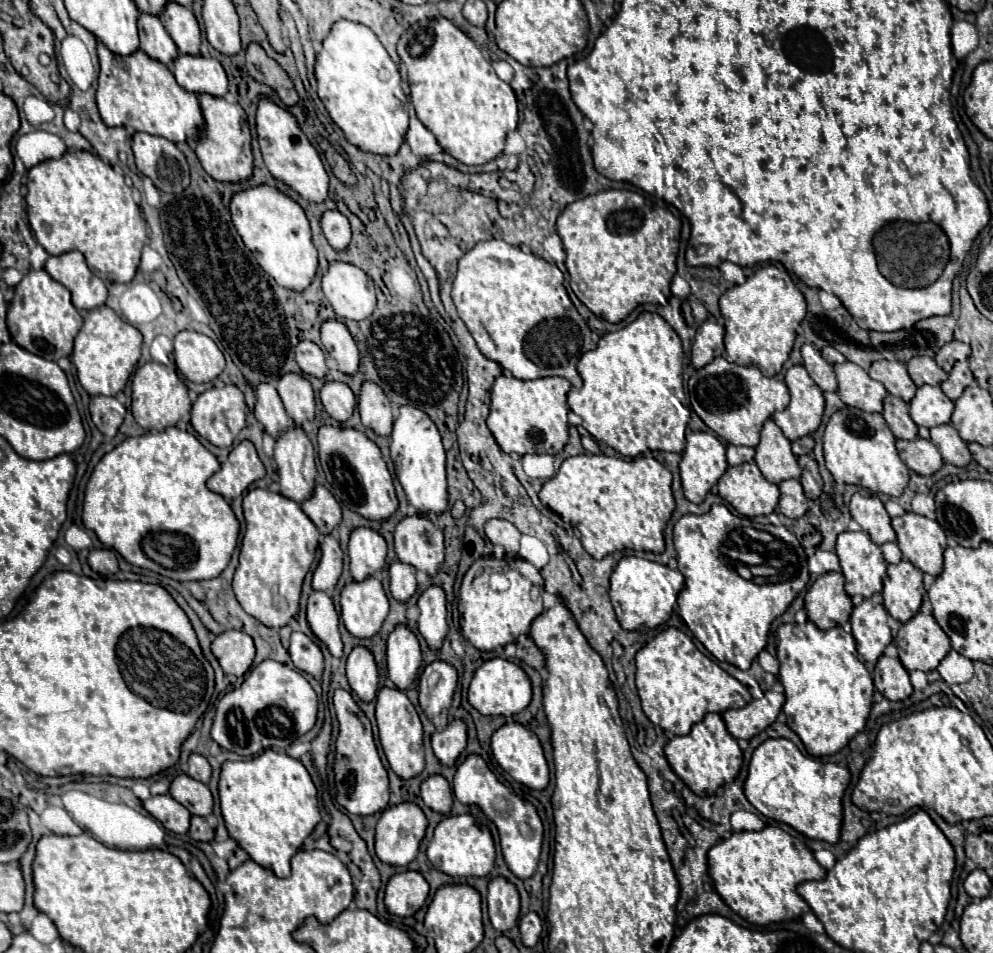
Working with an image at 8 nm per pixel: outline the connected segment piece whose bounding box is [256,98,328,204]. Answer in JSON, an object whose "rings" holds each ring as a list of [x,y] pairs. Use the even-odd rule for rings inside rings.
{"rings":[[[260,98],[258,104],[258,114],[256,114],[256,128],[258,128],[258,142],[262,150],[264,164],[268,172],[296,190],[304,200],[308,202],[324,202],[328,196],[328,174],[324,170],[324,164],[318,156],[318,152],[312,148],[304,132],[300,130],[296,118],[286,110],[276,106],[268,98]]]}

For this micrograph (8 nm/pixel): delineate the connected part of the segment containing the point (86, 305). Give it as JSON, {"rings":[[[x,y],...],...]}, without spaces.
{"rings":[[[80,252],[50,256],[44,270],[70,290],[72,304],[78,310],[92,310],[106,302],[108,290],[104,282],[92,274]]]}

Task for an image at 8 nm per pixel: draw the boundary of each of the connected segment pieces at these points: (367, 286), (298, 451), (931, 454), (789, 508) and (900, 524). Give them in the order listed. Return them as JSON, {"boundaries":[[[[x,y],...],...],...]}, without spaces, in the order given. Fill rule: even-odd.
{"boundaries":[[[[332,262],[322,278],[322,290],[340,318],[360,322],[376,308],[374,282],[352,264]]],[[[292,426],[292,432],[284,432],[276,440],[274,462],[280,476],[280,494],[296,504],[306,502],[314,494],[318,472],[312,442],[300,428]]],[[[896,440],[902,462],[920,476],[930,476],[942,468],[942,456],[930,440]]],[[[784,480],[780,486],[780,502],[778,510],[788,518],[800,518],[808,510],[808,500],[802,492],[802,486],[798,480]]],[[[906,512],[904,516],[892,518],[892,528],[896,532],[896,544],[902,550],[902,556],[912,562],[916,568],[920,568],[926,574],[938,576],[942,572],[942,554],[946,548],[946,534],[940,528],[940,524],[932,518],[918,516],[914,512]]]]}

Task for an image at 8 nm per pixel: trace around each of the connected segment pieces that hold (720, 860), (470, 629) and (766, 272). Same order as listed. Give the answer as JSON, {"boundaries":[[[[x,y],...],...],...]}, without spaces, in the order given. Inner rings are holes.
{"boundaries":[[[[764,826],[758,832],[732,832],[730,838],[720,840],[716,846],[708,850],[708,874],[714,880],[714,888],[720,894],[720,898],[744,920],[750,924],[766,926],[772,922],[792,920],[800,918],[804,912],[808,912],[808,904],[798,896],[796,886],[806,880],[822,880],[826,876],[826,870],[816,862],[810,848],[806,848],[804,842],[784,832],[780,826]]],[[[480,558],[470,570],[464,574],[460,586],[460,628],[462,636],[478,650],[490,652],[508,642],[514,642],[520,634],[528,634],[528,628],[536,616],[542,614],[542,592],[544,580],[540,572],[526,560],[514,560],[506,564],[506,560],[496,558]],[[506,568],[506,572],[504,571]],[[494,573],[503,573],[509,581],[508,590],[495,591],[490,587],[490,577]]],[[[766,264],[746,278],[744,284],[732,286],[720,296],[720,312],[726,328],[724,358],[742,366],[752,364],[764,376],[774,376],[792,352],[796,328],[806,316],[806,300],[786,270]]]]}

